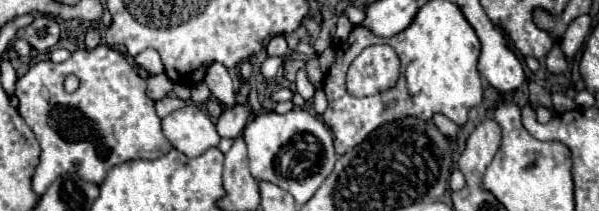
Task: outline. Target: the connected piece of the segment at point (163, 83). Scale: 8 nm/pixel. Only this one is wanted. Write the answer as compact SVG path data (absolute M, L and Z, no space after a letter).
M161 74L161 76L145 76L145 80L147 80L147 96L151 100L161 100L173 90L173 82L165 74Z

